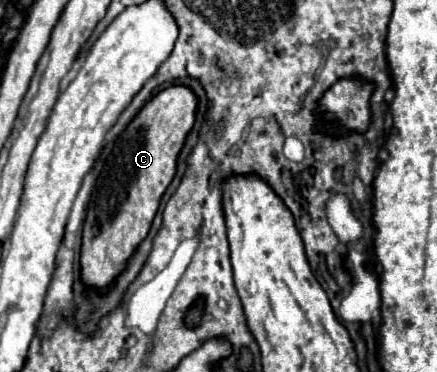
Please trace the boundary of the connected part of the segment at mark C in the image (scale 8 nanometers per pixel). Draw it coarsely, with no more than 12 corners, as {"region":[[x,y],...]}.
{"region":[[168,86],[116,138],[84,220],[106,292],[148,236],[198,96]]}

